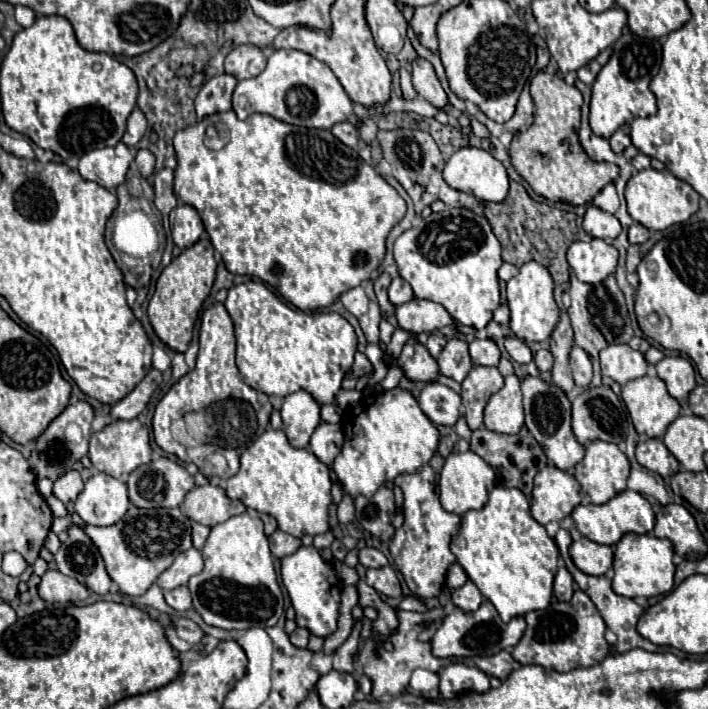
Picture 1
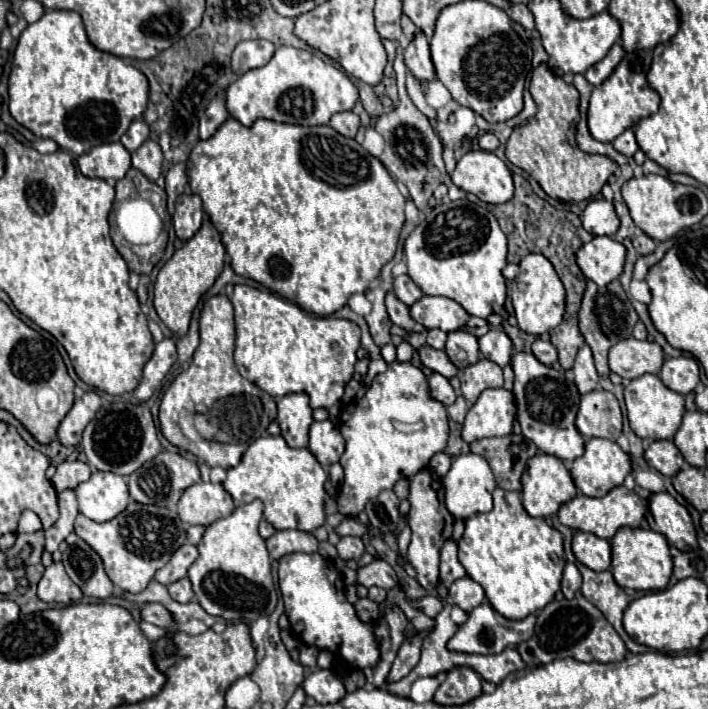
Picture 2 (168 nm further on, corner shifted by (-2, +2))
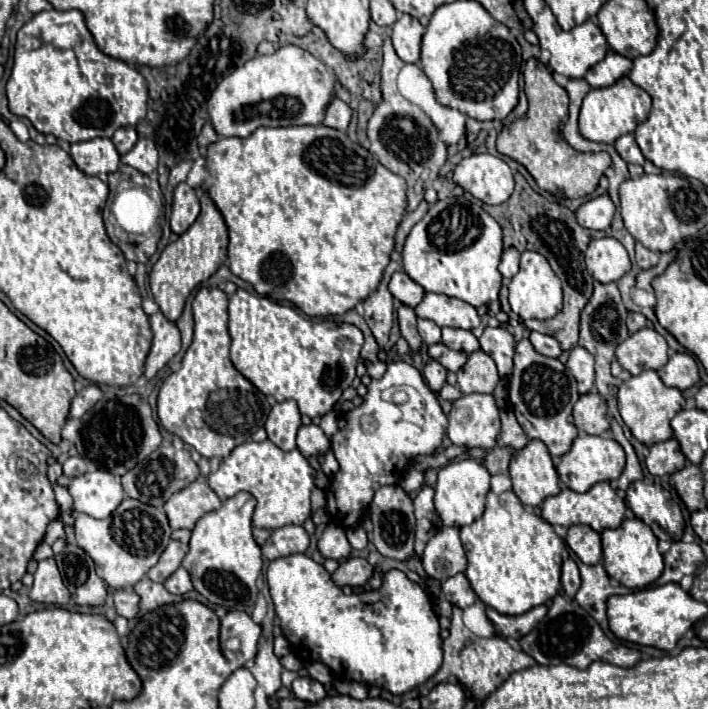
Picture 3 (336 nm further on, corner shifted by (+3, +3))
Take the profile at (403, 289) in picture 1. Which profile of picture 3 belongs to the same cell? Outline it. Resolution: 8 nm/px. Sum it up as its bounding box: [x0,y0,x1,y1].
[388,271,424,307]

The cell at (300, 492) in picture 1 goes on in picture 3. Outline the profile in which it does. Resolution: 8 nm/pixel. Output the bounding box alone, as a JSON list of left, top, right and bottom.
[208,441,316,529]

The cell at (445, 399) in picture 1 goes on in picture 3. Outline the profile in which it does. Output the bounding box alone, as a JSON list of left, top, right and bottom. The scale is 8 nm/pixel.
[424,361,446,393]

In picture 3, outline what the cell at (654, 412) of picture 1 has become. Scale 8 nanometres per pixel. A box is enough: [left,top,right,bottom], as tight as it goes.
[618,371,684,447]

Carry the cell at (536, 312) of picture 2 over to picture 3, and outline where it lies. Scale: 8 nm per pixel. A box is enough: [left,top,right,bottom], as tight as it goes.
[508,251,562,321]

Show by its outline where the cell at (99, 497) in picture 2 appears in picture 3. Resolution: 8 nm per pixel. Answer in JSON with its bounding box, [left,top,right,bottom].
[68,471,124,519]

